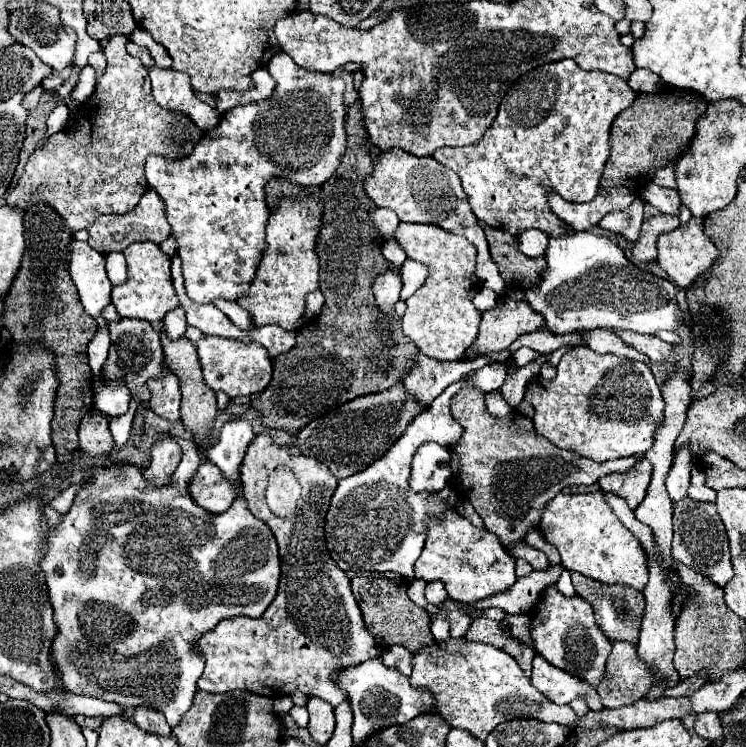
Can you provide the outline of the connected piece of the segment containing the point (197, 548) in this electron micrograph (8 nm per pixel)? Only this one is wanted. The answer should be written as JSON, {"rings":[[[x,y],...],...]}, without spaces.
{"rings":[[[177,438],[177,440],[181,446],[181,452],[183,452],[183,458],[181,458],[181,464],[175,470],[173,482],[169,482],[169,486],[161,486],[161,488],[149,486],[149,482],[141,474],[141,468],[129,466],[129,464],[95,468],[93,476],[83,482],[85,486],[81,492],[77,492],[73,506],[69,508],[67,514],[59,514],[55,510],[45,512],[49,534],[47,534],[47,542],[45,542],[45,554],[41,558],[45,586],[47,586],[49,602],[53,606],[53,620],[57,624],[57,634],[51,642],[51,660],[53,660],[53,666],[55,666],[59,678],[61,678],[61,686],[69,692],[87,694],[87,696],[93,696],[93,698],[99,698],[105,702],[115,702],[125,708],[137,708],[137,706],[155,708],[165,714],[171,728],[175,728],[181,722],[183,714],[191,708],[193,696],[197,692],[197,680],[204,671],[205,660],[201,654],[195,652],[195,640],[201,634],[213,630],[217,626],[217,622],[221,622],[225,618],[235,618],[235,616],[259,618],[267,606],[273,602],[277,584],[279,584],[279,552],[277,552],[275,536],[269,530],[269,526],[249,512],[245,498],[237,498],[231,504],[231,508],[221,514],[209,514],[205,508],[197,506],[197,502],[193,502],[193,498],[189,496],[189,482],[193,480],[193,474],[197,472],[197,468],[203,462],[201,450],[193,440],[185,440],[185,438]]]}

